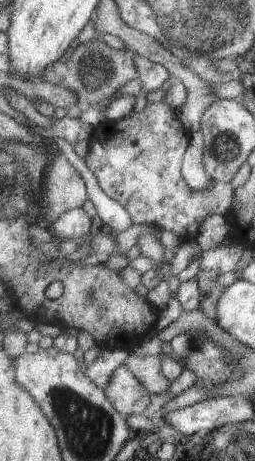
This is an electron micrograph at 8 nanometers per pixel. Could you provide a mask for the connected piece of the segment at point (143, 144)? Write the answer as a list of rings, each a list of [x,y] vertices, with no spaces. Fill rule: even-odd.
[[[164,102],[150,103],[140,113],[133,113],[120,121],[104,120],[93,128],[91,148],[85,157],[88,167],[97,175],[100,187],[116,201],[119,201],[132,216],[135,224],[151,225],[178,233],[185,240],[199,233],[201,223],[211,214],[227,216],[235,196],[233,185],[215,183],[209,190],[193,190],[183,176],[184,158],[192,141],[192,131],[183,126],[179,111],[173,110]]]

